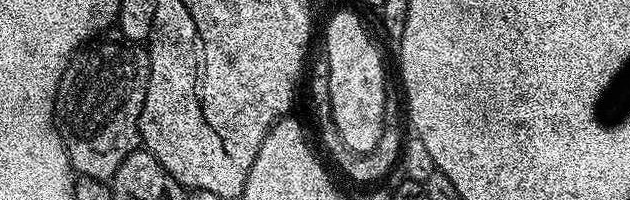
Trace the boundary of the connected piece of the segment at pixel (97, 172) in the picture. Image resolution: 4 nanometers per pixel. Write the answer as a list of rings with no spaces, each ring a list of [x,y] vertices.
[[[108,36],[100,48],[81,58],[68,71],[60,92],[60,125],[73,171],[105,183],[141,145],[140,113],[148,87],[147,49],[123,36],[115,37]]]

